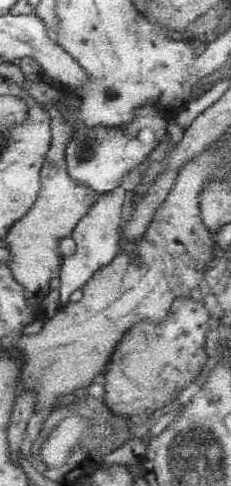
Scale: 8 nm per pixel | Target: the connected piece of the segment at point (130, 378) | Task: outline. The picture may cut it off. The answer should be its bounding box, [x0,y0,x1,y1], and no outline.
[99,297,209,425]

